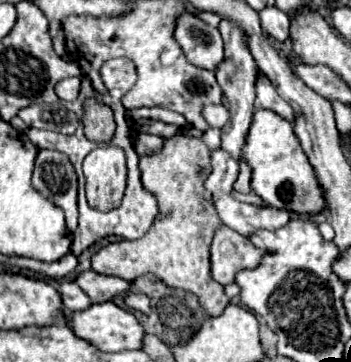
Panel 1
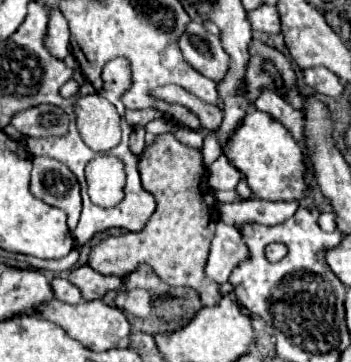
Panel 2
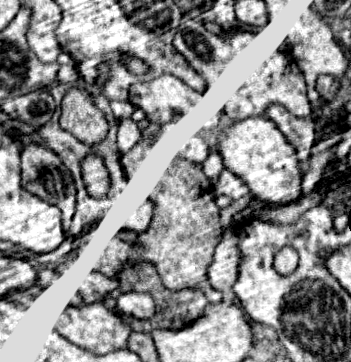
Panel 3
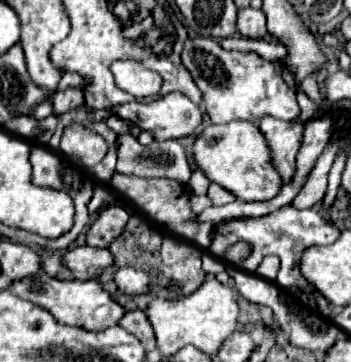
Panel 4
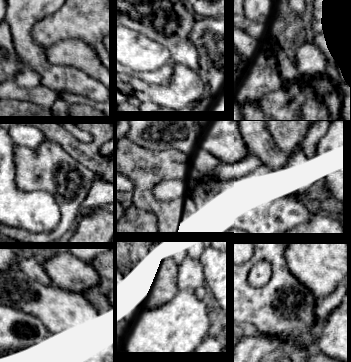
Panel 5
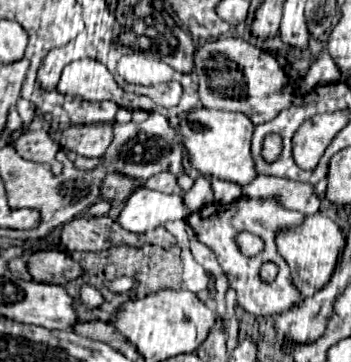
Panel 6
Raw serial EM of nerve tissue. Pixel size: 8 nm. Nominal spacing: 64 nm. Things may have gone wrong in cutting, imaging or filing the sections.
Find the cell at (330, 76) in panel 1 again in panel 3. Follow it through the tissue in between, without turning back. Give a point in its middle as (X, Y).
(327, 86)

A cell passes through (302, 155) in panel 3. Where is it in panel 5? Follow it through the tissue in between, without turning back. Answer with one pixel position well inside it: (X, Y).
(260, 144)

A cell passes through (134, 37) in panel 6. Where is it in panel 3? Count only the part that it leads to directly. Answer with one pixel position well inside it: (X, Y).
(115, 3)

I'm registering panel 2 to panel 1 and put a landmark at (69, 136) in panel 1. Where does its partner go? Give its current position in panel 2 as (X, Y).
(65, 144)

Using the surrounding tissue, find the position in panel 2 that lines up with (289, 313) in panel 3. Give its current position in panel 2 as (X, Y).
(277, 303)

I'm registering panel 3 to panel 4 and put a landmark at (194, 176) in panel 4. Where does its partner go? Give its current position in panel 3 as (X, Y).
(207, 169)

